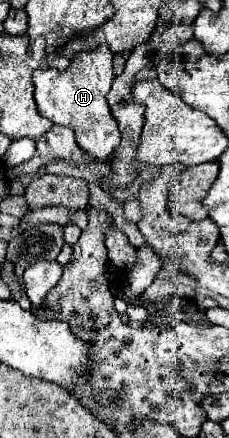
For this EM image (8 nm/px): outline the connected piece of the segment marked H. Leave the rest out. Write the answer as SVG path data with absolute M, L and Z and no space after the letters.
M101 44L95 50L79 52L65 72L47 68L47 70L35 70L33 74L35 102L39 112L55 124L71 126L77 144L95 160L107 160L121 142L117 122L111 116L107 104L107 92L113 82L111 60L113 52L109 50L107 44Z

